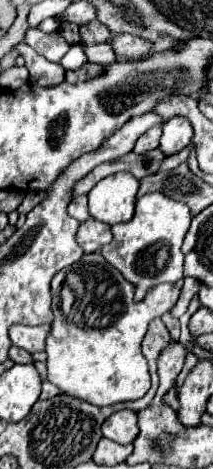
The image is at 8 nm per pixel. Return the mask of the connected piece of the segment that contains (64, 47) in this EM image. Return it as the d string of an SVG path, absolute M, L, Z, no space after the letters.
M30 28L26 32L26 44L32 46L38 54L42 54L44 58L48 58L52 62L60 62L60 58L70 50L68 42L58 32L46 34L38 28Z

